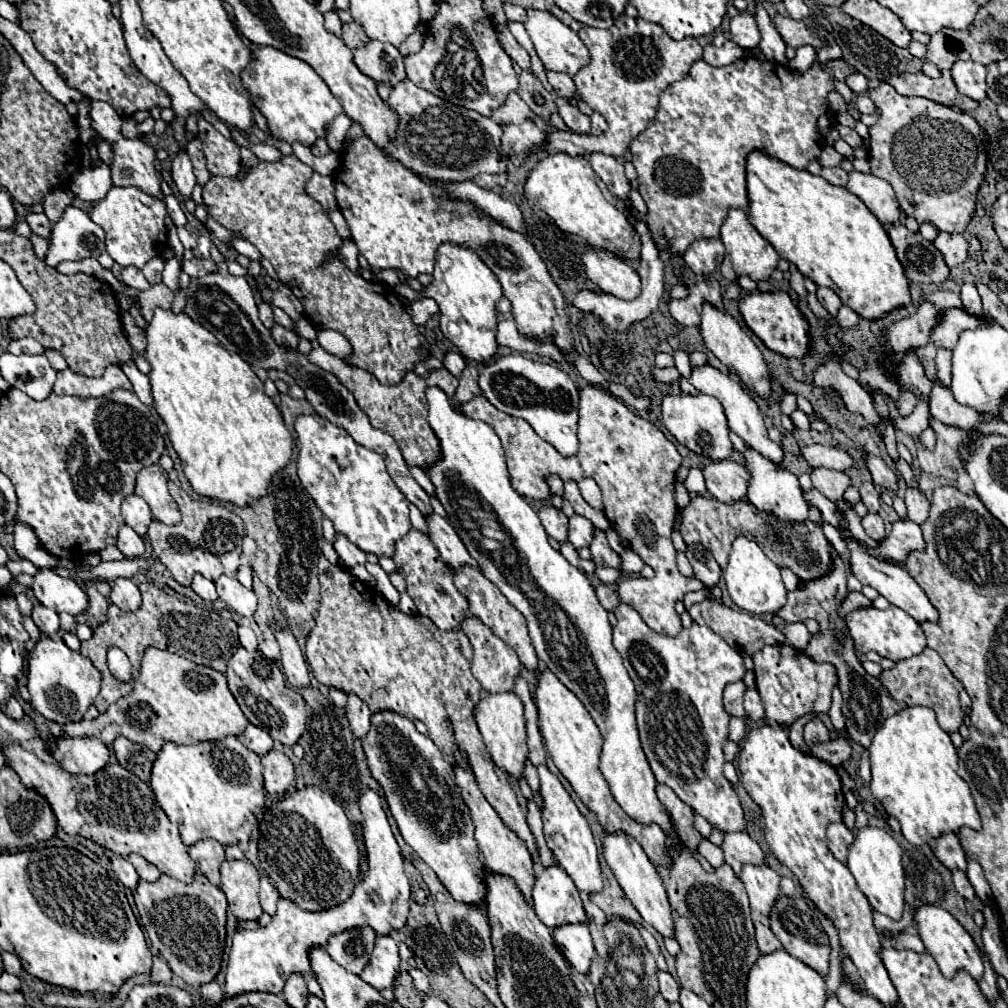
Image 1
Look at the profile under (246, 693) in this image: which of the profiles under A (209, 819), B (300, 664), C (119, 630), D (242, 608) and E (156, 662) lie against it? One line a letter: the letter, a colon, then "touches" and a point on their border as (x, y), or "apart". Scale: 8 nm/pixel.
A: apart
B: touches (285, 678)
C: touches (231, 657)
D: apart
E: touches (235, 698)

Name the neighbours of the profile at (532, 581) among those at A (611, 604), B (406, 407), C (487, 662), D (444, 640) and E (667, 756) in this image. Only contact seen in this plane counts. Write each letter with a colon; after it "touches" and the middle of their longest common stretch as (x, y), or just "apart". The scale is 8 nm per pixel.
A: touches (599, 601)
B: touches (429, 422)
C: apart
D: apart
E: touches (634, 705)

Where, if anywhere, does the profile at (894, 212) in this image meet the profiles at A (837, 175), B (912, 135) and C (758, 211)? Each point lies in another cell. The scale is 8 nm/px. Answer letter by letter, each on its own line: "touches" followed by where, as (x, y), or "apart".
A: touches (848, 178)
B: touches (893, 191)
C: touches (866, 206)

